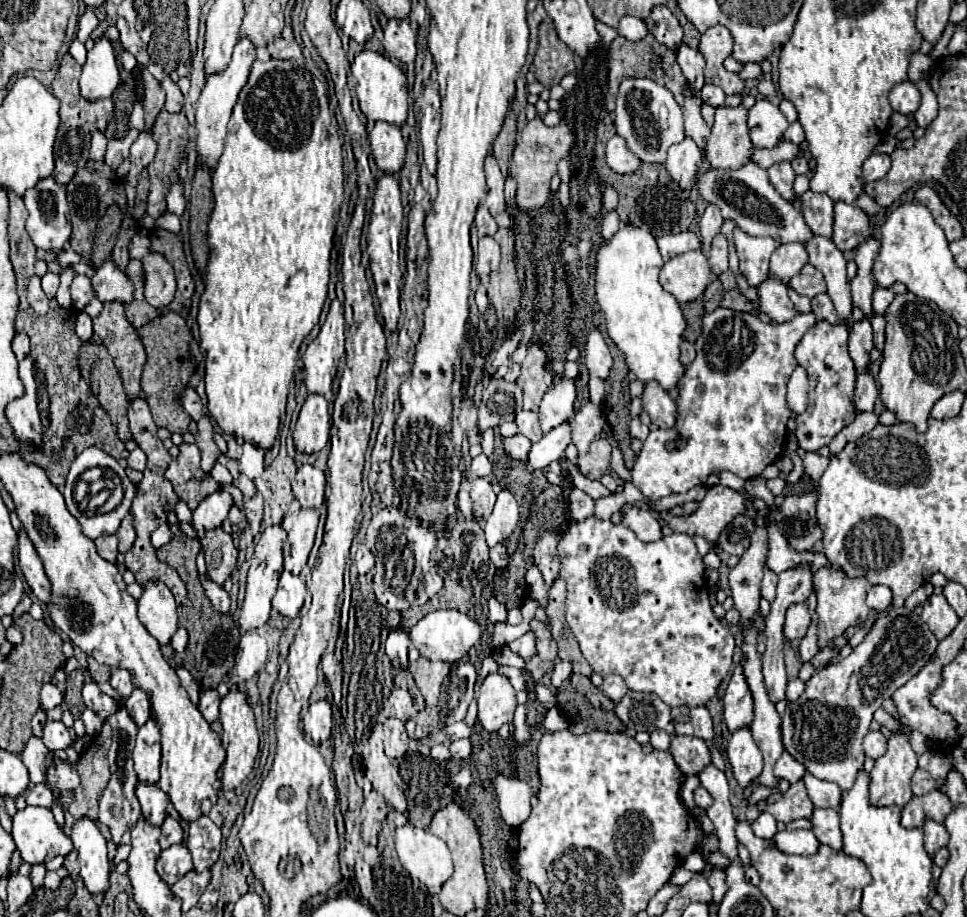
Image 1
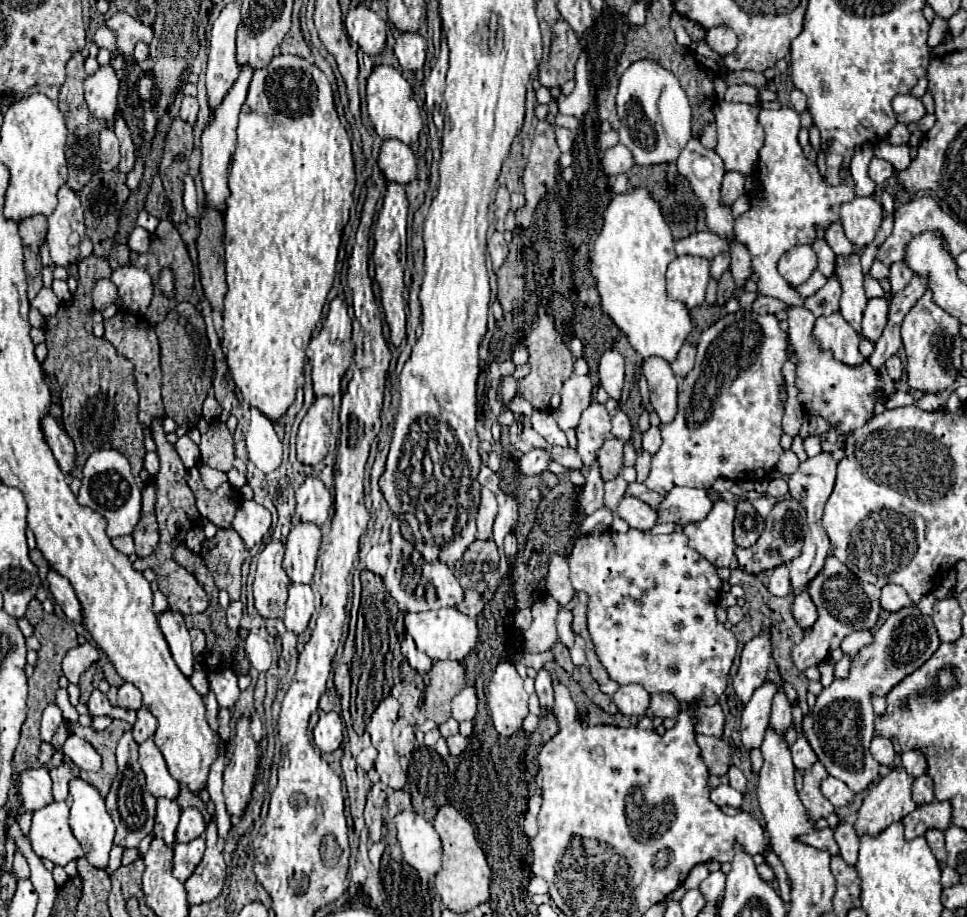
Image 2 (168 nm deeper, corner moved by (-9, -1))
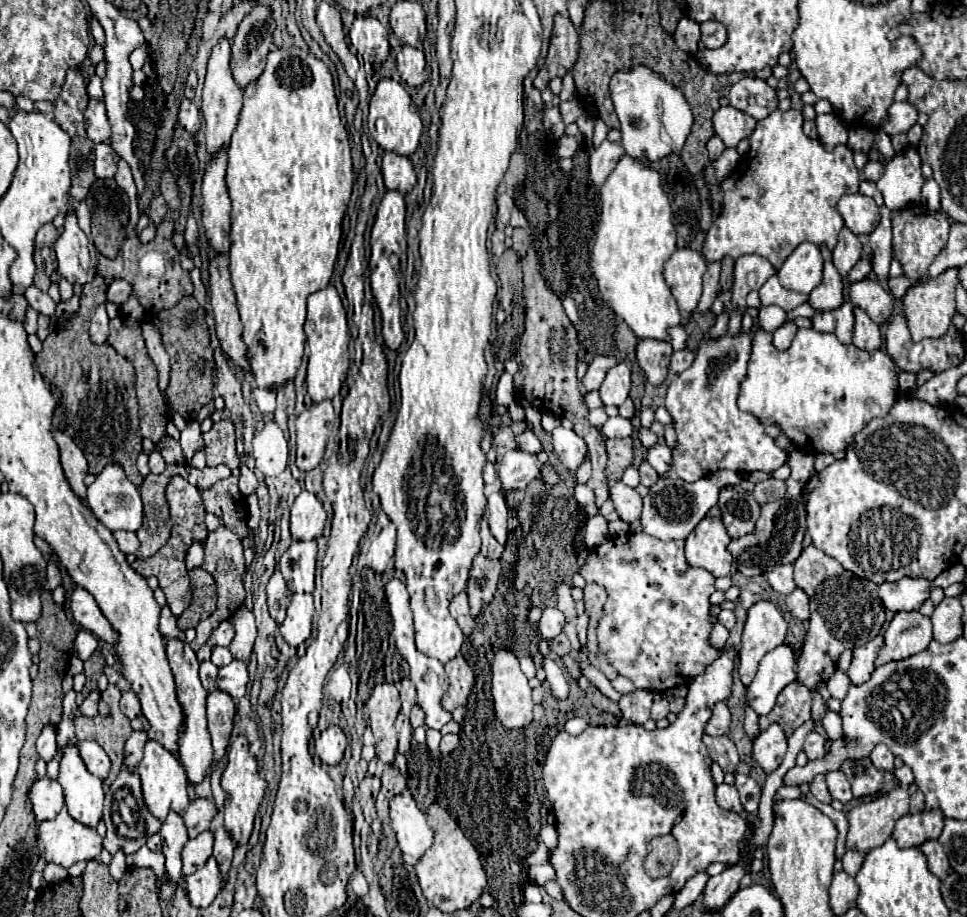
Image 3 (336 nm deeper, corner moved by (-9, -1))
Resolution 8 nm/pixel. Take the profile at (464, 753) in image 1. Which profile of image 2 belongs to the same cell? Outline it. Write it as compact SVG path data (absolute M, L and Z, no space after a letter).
M455 735L455 737L449 737L447 739L447 745L449 745L449 751L451 751L451 755L461 755L465 749L467 749L467 745L469 745L469 739L467 737L463 737L463 735Z

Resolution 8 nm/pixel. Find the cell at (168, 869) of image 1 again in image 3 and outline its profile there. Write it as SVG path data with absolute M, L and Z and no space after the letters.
M203 831L195 839L189 839L183 849L183 873L191 875L201 869L213 853L213 833Z

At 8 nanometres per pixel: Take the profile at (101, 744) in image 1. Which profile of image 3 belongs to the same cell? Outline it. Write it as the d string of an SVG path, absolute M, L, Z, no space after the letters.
M109 685L103 691L103 699L109 705L107 717L79 715L73 719L73 725L75 725L77 739L93 739L107 751L107 755L111 759L111 771L105 781L109 785L119 775L119 769L123 765L123 745L129 739L129 735L133 733L133 729L129 725L129 719L119 709L121 691L115 685Z

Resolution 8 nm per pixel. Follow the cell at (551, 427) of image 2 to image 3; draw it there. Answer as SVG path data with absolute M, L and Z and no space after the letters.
M557 427L551 431L553 433L553 447L563 461L563 465L571 471L577 471L579 465L587 459L587 445L585 441L571 429Z

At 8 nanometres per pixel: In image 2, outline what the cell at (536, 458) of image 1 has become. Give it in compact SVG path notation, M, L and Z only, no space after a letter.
M531 449L529 453L525 453L525 455L521 455L517 459L519 469L525 475L539 475L539 473L543 473L549 467L549 461L551 461L551 455L547 453L547 449Z

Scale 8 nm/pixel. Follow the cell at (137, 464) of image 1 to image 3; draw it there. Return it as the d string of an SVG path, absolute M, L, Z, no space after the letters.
M153 451L151 455L149 455L149 467L151 467L151 473L163 473L165 471L165 459L163 459L163 455L159 453L159 451Z

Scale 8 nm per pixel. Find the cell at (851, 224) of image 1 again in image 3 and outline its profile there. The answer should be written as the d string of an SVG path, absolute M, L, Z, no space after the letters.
M861 193L843 195L837 209L845 221L845 227L849 227L855 235L871 233L879 223L879 207L873 197L865 197Z

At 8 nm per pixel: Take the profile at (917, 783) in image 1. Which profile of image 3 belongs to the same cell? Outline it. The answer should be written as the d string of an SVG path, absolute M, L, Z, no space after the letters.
M915 783L909 787L909 797L911 797L911 813L921 813L925 809L925 797Z

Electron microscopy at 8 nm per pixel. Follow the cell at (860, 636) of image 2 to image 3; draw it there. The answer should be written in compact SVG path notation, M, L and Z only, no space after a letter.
M879 635L871 643L857 647L853 651L853 661L851 661L849 671L847 671L849 679L853 683L865 683L871 677L871 671L875 669L875 659L877 659L877 653L881 647L883 647L883 637Z

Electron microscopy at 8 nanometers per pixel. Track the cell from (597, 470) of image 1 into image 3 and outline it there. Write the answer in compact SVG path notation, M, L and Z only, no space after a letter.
M631 437L627 439L607 439L607 479L611 483L619 481L623 477L623 471L633 463L633 441Z

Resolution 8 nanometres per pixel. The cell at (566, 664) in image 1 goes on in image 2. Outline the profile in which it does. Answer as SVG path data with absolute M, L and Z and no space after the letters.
M575 635L575 645L571 649L571 659L573 659L575 667L581 667L581 665L587 663L585 661L585 643L583 643L583 639L579 639L579 635Z

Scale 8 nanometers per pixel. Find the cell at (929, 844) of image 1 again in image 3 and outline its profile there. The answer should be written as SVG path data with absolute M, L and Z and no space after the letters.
M927 841L921 845L921 851L925 853L927 857L927 867L929 871L939 877L939 879L945 879L947 873L949 873L949 861L947 861L947 855L943 851L943 847L937 843L937 841Z

